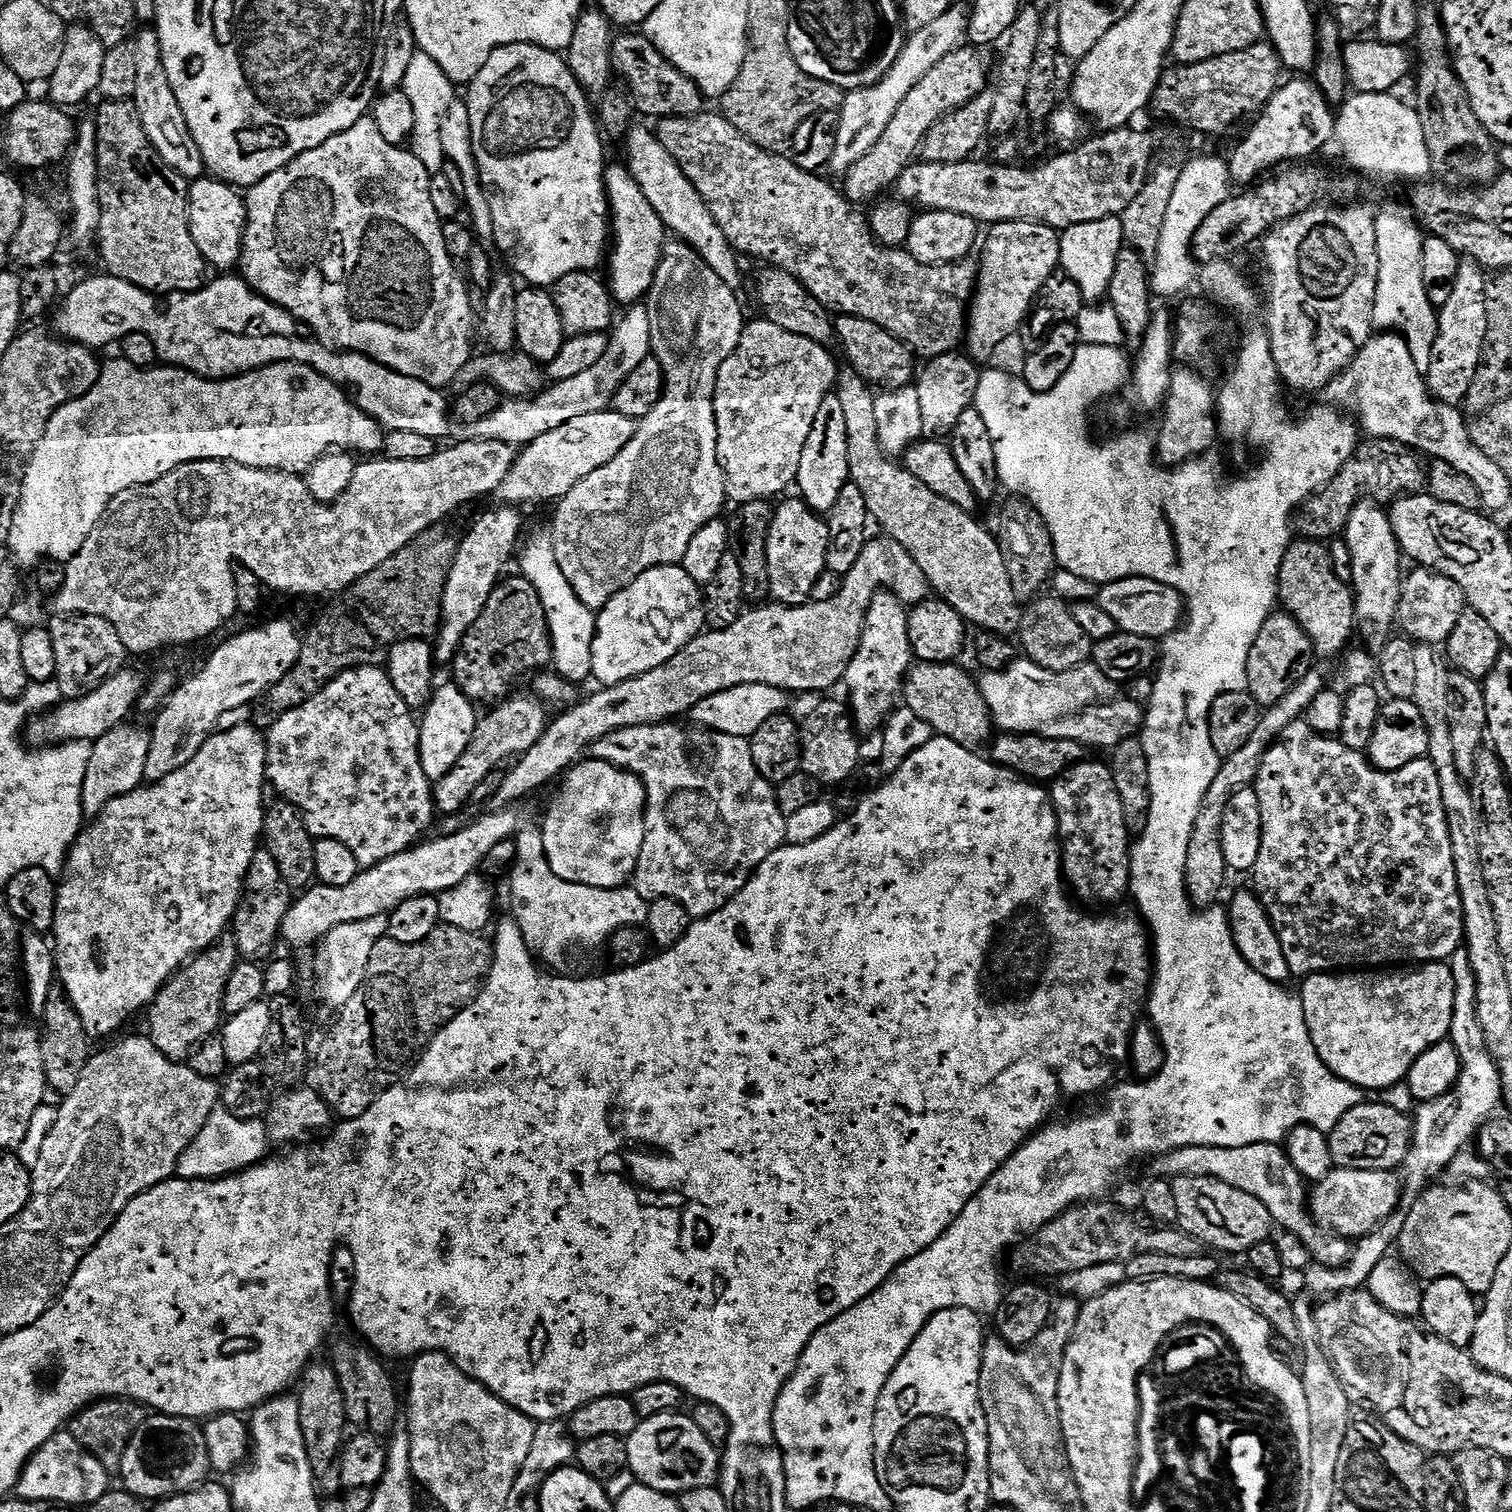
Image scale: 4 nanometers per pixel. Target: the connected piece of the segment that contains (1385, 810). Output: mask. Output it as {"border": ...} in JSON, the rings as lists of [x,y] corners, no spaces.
{"border":[[[1301,718],[1286,726],[1276,743],[1268,747],[1256,775],[1255,790],[1262,810],[1260,853],[1254,869],[1255,891],[1264,904],[1277,936],[1281,940],[1291,975],[1296,978],[1319,972],[1337,970],[1380,970],[1385,966],[1419,966],[1429,962],[1448,962],[1461,951],[1464,944],[1464,911],[1454,870],[1454,850],[1450,842],[1448,815],[1442,806],[1442,786],[1438,786],[1438,770],[1425,758],[1402,766],[1397,772],[1381,772],[1372,767],[1364,752],[1346,747],[1339,738],[1320,735]]]}

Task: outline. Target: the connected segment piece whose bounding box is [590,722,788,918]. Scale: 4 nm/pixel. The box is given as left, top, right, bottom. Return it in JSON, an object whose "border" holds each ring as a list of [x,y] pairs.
{"border":[[[665,722],[619,729],[592,745],[590,756],[594,760],[610,762],[625,772],[632,772],[644,781],[644,792],[648,795],[648,802],[644,806],[644,841],[634,873],[634,887],[638,894],[647,902],[670,898],[686,906],[686,910],[693,918],[703,918],[722,910],[722,906],[726,906],[726,902],[733,900],[738,890],[746,886],[756,868],[762,866],[762,862],[766,862],[770,854],[785,847],[788,817],[779,809],[777,789],[766,778],[762,778],[762,774],[758,774],[758,766],[750,764],[742,774],[744,778],[740,778],[738,790],[732,792],[734,804],[712,802],[712,810],[718,810],[716,804],[728,806],[720,810],[720,816],[706,816],[706,800],[702,800],[702,794],[688,792],[688,784],[684,784],[684,778],[688,780],[688,764],[684,764],[680,786],[676,782],[678,751],[692,746],[688,737],[689,729],[675,728],[676,726],[675,723]]]}

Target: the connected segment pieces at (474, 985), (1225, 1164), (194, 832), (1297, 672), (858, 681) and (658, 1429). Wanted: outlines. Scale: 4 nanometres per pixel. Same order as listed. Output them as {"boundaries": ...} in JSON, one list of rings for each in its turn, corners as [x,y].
{"boundaries":[[[[440,923],[430,934],[430,938],[426,938],[417,944],[403,944],[402,942],[394,942],[387,938],[380,940],[378,946],[374,946],[374,954],[370,954],[370,966],[366,978],[362,982],[362,986],[354,994],[354,998],[350,998],[350,1002],[346,1002],[344,1008],[339,1009],[336,1025],[329,1030],[324,1036],[324,1041],[320,1044],[320,1049],[314,1052],[314,1063],[310,1068],[310,1076],[313,1076],[314,1087],[319,1092],[320,1097],[328,1103],[328,1107],[340,1120],[353,1120],[362,1114],[366,1114],[366,1110],[370,1110],[370,1106],[374,1106],[374,1102],[386,1090],[390,1090],[396,1084],[399,1084],[413,1066],[422,1058],[422,1054],[430,1046],[430,1042],[436,1037],[440,1031],[458,1014],[462,1014],[462,1010],[466,1010],[466,1006],[470,1006],[478,998],[478,994],[484,989],[484,982],[488,972],[492,968],[493,945],[484,941],[485,937],[476,932],[467,932],[458,929],[456,926]]],[[[1251,1144],[1250,1146],[1186,1146],[1165,1152],[1155,1161],[1161,1177],[1193,1176],[1194,1178],[1218,1178],[1234,1190],[1251,1194],[1270,1210],[1273,1225],[1294,1234],[1308,1248],[1308,1253],[1317,1264],[1339,1268],[1352,1257],[1353,1245],[1343,1236],[1333,1236],[1316,1225],[1310,1211],[1310,1188],[1287,1151],[1280,1144]]],[[[251,723],[248,724],[236,724],[233,728],[226,729],[227,727],[225,727],[223,730],[217,731],[204,743],[202,750],[198,750],[198,754],[194,754],[194,758],[192,758],[186,766],[182,766],[182,770],[176,770],[174,774],[170,774],[162,780],[149,783],[147,786],[135,788],[130,794],[126,794],[122,798],[116,798],[114,802],[110,802],[107,807],[104,808],[102,814],[95,817],[95,819],[81,831],[80,835],[76,837],[76,841],[72,844],[72,848],[68,851],[68,860],[64,864],[62,879],[59,881],[56,889],[56,927],[54,929],[54,937],[56,936],[56,940],[54,939],[54,955],[56,957],[59,983],[62,985],[64,991],[68,993],[68,1000],[74,1006],[78,1018],[82,1018],[82,1026],[86,1030],[88,1037],[96,1038],[96,1036],[112,1035],[112,1037],[115,1037],[117,1035],[115,1032],[118,1031],[135,1012],[141,1011],[140,1013],[143,1013],[145,1009],[151,1005],[152,1001],[155,1000],[156,995],[164,988],[164,985],[167,984],[168,981],[192,959],[192,957],[198,955],[199,952],[207,950],[211,944],[215,944],[221,936],[229,931],[232,917],[236,915],[236,908],[240,905],[240,895],[244,892],[246,870],[250,870],[250,862],[254,858],[254,854],[258,851],[258,845],[262,840],[264,813],[266,811],[266,803],[264,804],[264,788],[266,789],[266,773],[268,770],[268,745],[266,743],[265,733]]],[[[1273,611],[1262,626],[1262,630],[1258,630],[1258,638],[1254,638],[1254,646],[1250,646],[1248,659],[1248,691],[1260,703],[1261,709],[1282,702],[1282,698],[1286,698],[1286,694],[1290,694],[1290,690],[1294,690],[1294,686],[1298,686],[1298,682],[1302,682],[1302,678],[1306,678],[1306,674],[1313,671],[1312,660],[1314,661],[1315,656],[1314,646],[1300,623],[1288,615],[1287,611]]],[[[877,591],[868,606],[860,645],[842,681],[849,688],[846,700],[861,733],[883,729],[901,699],[905,677],[914,664],[908,614],[909,609],[893,592]]],[[[670,1411],[641,1419],[634,1434],[625,1439],[628,1450],[627,1469],[639,1483],[659,1492],[683,1494],[715,1488],[720,1479],[721,1449],[712,1444],[710,1438],[698,1430],[698,1426],[694,1426],[691,1415],[680,1415],[679,1411]]]]}

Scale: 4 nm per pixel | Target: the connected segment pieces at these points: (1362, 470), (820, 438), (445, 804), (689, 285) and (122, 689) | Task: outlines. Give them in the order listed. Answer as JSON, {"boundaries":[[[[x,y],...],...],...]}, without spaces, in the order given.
{"boundaries":[[[[1368,438],[1365,441],[1365,444],[1364,441],[1357,443],[1356,453],[1345,462],[1339,474],[1340,481],[1329,484],[1315,497],[1314,536],[1321,542],[1339,537],[1348,524],[1354,506],[1365,498],[1381,506],[1388,506],[1399,500],[1401,496],[1411,496],[1425,491],[1428,483],[1428,468],[1423,464],[1425,461],[1413,449],[1399,444],[1397,440]]],[[[830,394],[818,406],[818,414],[814,418],[814,426],[810,430],[810,438],[806,438],[806,450],[802,450],[802,462],[798,466],[795,487],[800,488],[799,495],[814,511],[821,514],[831,513],[838,502],[844,487],[850,482],[848,475],[848,435],[846,434],[846,413],[842,410],[842,402]]],[[[536,698],[512,699],[505,699],[489,716],[481,715],[477,719],[476,729],[470,738],[470,746],[466,748],[466,754],[462,756],[458,766],[454,766],[454,770],[446,774],[446,778],[435,781],[434,799],[437,813],[452,818],[457,815],[455,812],[462,811],[464,807],[468,808],[474,790],[478,790],[478,786],[482,786],[484,779],[497,771],[495,768],[503,769],[509,763],[507,760],[511,756],[513,758],[523,756],[542,738],[550,721],[549,714],[544,713],[545,705]]],[[[683,242],[673,243],[665,243],[664,257],[660,259],[652,289],[646,297],[646,307],[650,314],[651,355],[655,356],[657,362],[660,363],[661,370],[664,371],[664,393],[660,395],[660,400],[654,406],[654,410],[639,421],[634,438],[616,455],[615,459],[584,478],[578,486],[574,486],[574,490],[570,490],[570,494],[563,496],[555,505],[556,517],[553,518],[552,528],[550,528],[554,554],[557,555],[558,564],[563,574],[569,579],[570,586],[574,588],[578,598],[586,607],[593,610],[606,607],[612,596],[619,594],[623,588],[630,586],[630,582],[634,582],[634,578],[638,578],[657,564],[680,564],[687,547],[690,546],[691,539],[698,530],[702,530],[711,520],[717,519],[721,515],[720,511],[723,510],[724,504],[726,505],[724,471],[720,469],[720,439],[716,425],[716,380],[720,376],[722,362],[726,362],[726,358],[730,358],[730,354],[738,346],[740,336],[744,332],[746,317],[740,309],[738,298],[740,296],[718,278],[714,270],[694,249]]],[[[125,666],[113,673],[108,680],[102,682],[96,690],[77,700],[65,699],[59,706],[47,714],[40,714],[27,725],[26,740],[33,749],[39,750],[58,744],[69,744],[71,740],[87,740],[95,742],[110,730],[125,723],[128,716],[139,705],[140,697],[146,691],[146,679],[132,666]]]]}

